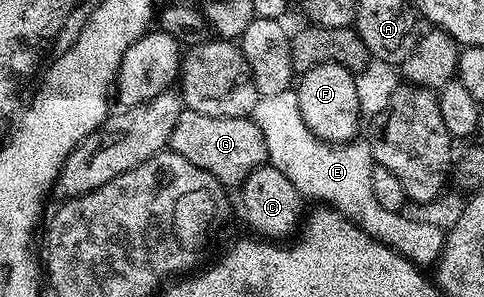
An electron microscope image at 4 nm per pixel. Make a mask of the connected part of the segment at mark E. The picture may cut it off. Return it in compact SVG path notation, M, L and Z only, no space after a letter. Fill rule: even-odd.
M292 88L282 91L280 95L258 97L251 114L253 122L263 131L263 143L267 143L267 161L274 165L291 183L295 183L295 191L299 191L302 198L315 197L319 203L330 203L334 208L344 213L349 220L355 222L364 233L371 235L379 243L391 247L396 253L401 253L418 267L432 266L440 258L445 248L446 230L432 225L429 221L413 222L405 217L404 212L386 211L379 207L379 199L375 199L375 190L371 187L371 171L374 167L373 146L368 140L354 139L344 143L326 141L309 126L309 122L301 114L299 99Z

